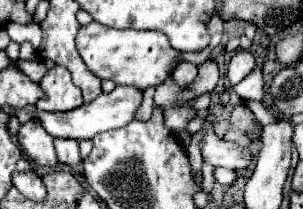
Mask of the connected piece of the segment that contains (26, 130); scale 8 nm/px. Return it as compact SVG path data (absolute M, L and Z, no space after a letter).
M34 119L30 123L24 123L18 133L18 143L24 151L24 155L32 161L38 163L40 167L54 167L58 165L56 149L54 149L54 139L44 131L44 127Z

